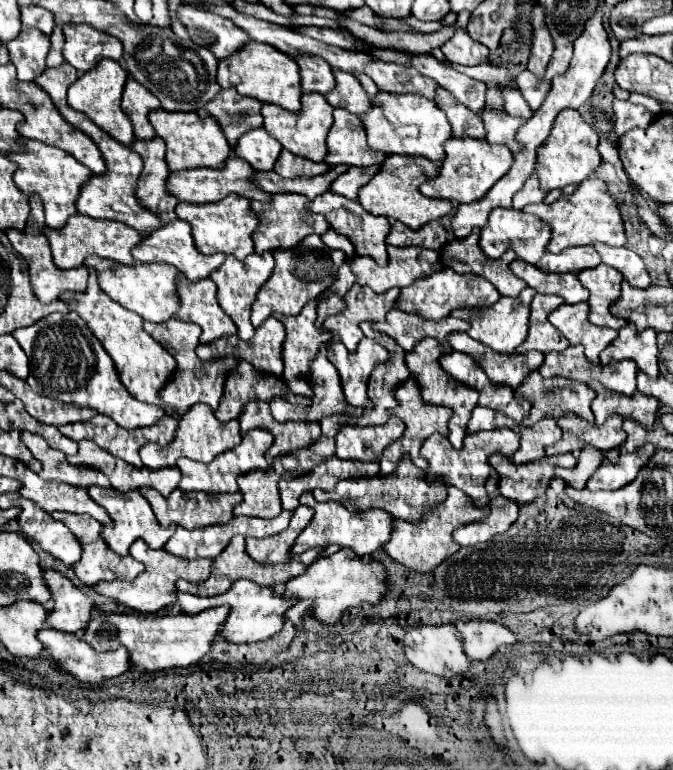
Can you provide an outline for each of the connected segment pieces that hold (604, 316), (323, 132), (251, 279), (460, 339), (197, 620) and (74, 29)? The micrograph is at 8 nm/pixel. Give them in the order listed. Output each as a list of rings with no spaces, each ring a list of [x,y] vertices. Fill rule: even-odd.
[[[600,264],[596,268],[582,270],[576,276],[582,282],[582,286],[586,286],[590,290],[590,300],[588,300],[590,320],[596,326],[606,326],[606,328],[614,328],[614,330],[620,330],[622,326],[626,326],[624,318],[616,318],[610,314],[612,302],[616,302],[616,298],[620,298],[622,274],[608,264]]]
[[[302,94],[302,110],[296,114],[288,110],[280,110],[278,106],[264,104],[262,106],[262,116],[264,116],[264,128],[268,130],[270,136],[274,136],[286,150],[290,150],[296,156],[320,162],[326,156],[326,136],[332,126],[332,106],[326,102],[322,94]]]
[[[254,252],[244,262],[236,260],[236,258],[226,258],[224,264],[210,274],[210,278],[218,286],[218,302],[220,302],[220,308],[238,326],[238,336],[242,340],[250,340],[254,336],[254,326],[250,324],[250,306],[256,300],[256,292],[270,278],[272,270],[274,270],[274,256],[272,256],[272,252],[264,252],[264,254],[256,254]]]
[[[452,332],[448,336],[450,346],[456,352],[466,352],[474,356],[474,360],[482,366],[482,370],[488,374],[490,380],[498,384],[508,384],[516,388],[530,372],[538,370],[544,362],[544,354],[540,352],[528,352],[528,354],[500,354],[472,338],[468,338],[466,332]]]
[[[218,606],[204,610],[200,614],[176,614],[176,616],[136,616],[136,614],[108,614],[96,612],[90,624],[86,626],[84,640],[94,650],[116,650],[118,646],[126,646],[132,662],[142,666],[144,670],[166,670],[178,666],[190,666],[202,660],[202,656],[214,644],[224,618],[228,616],[228,606]]]
[[[64,26],[62,30],[66,36],[64,60],[80,72],[92,70],[102,58],[122,58],[122,42],[110,34],[92,30],[92,26]]]

